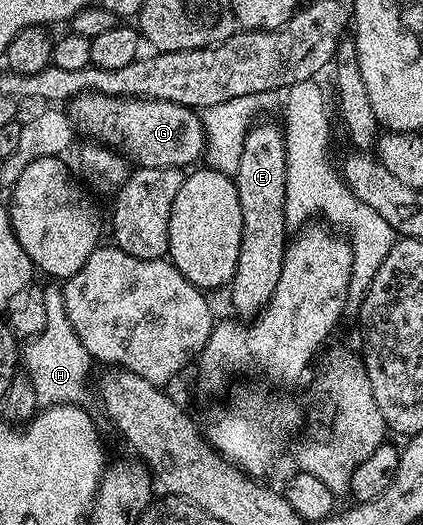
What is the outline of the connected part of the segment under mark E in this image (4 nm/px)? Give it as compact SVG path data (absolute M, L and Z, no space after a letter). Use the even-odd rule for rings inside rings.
M258 122L253 125L242 144L238 171L233 175L241 202L242 233L241 250L238 251L234 279L229 286L231 303L238 316L254 318L262 312L284 266L284 251L287 249L289 230L285 219L285 147L282 128L275 122Z

